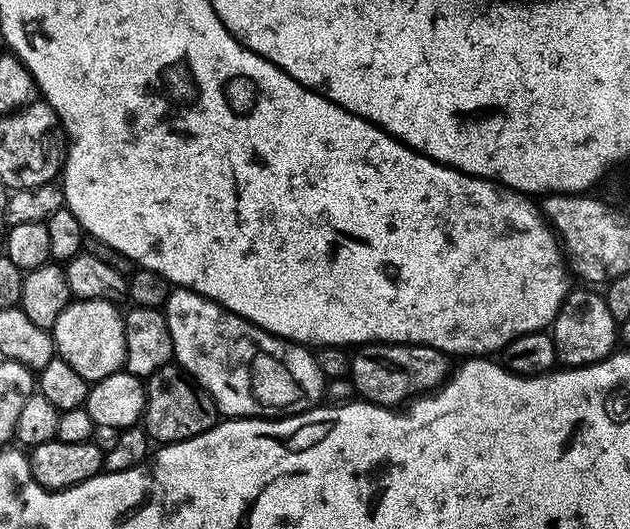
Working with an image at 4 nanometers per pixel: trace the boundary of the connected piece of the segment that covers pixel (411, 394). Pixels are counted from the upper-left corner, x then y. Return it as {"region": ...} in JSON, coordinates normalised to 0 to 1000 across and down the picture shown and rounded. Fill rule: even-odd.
{"region":[[[576,650],[560,664],[552,711],[562,720],[570,754],[592,760],[597,767],[632,771],[694,737],[717,705],[714,684],[710,671],[684,654],[619,650],[602,660],[594,650]]]}

